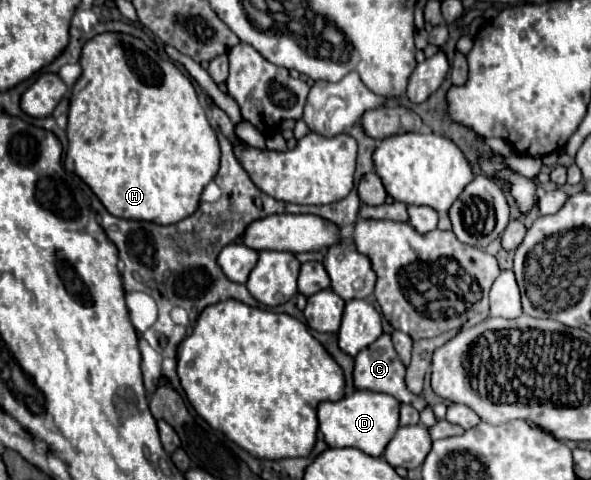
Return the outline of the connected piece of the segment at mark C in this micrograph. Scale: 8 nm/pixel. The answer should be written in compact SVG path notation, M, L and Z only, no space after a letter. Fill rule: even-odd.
M383 333L373 345L355 357L353 383L359 389L381 391L393 395L399 403L409 403L423 409L425 399L411 393L405 385L405 365L397 357L389 333Z

